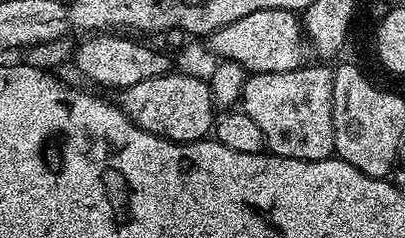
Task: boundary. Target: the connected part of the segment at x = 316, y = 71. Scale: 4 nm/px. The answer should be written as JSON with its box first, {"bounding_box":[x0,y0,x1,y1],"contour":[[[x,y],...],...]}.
{"bounding_box":[241,64,334,161],"contour":[[[329,64],[311,65],[279,73],[251,73],[243,83],[241,112],[254,120],[264,134],[266,149],[273,156],[323,161],[334,153],[332,127],[332,83],[334,69]]]}

